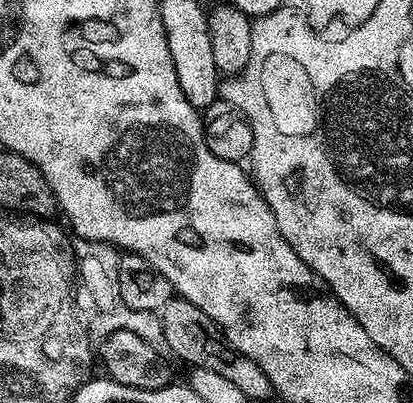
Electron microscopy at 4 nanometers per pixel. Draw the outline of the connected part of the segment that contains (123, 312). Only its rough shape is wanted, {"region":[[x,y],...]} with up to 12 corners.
{"region":[[76,239],[82,295],[112,332],[129,330],[170,357],[162,319],[121,299],[120,249]]}

